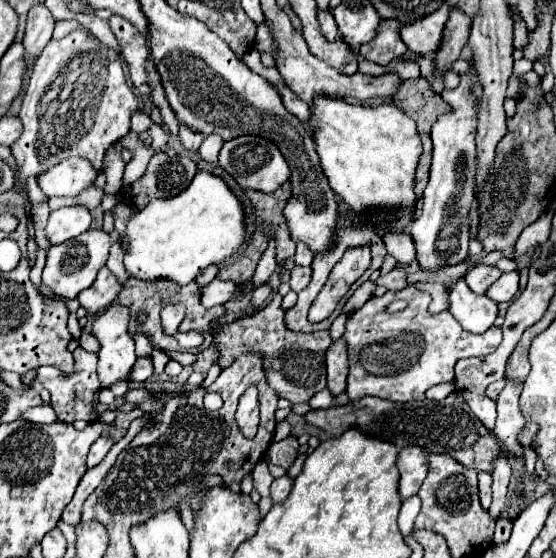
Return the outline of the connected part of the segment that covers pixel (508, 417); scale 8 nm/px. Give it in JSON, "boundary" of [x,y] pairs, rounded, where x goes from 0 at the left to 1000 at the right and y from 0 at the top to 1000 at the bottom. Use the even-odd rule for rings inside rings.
{"boundary":[[[910,681],[910,695],[899,703],[892,724],[896,724],[896,749],[888,778],[892,785],[932,821],[942,821],[942,799],[932,792],[932,778],[942,767],[942,746],[932,731],[932,710],[939,692],[921,688],[921,681]]]}

